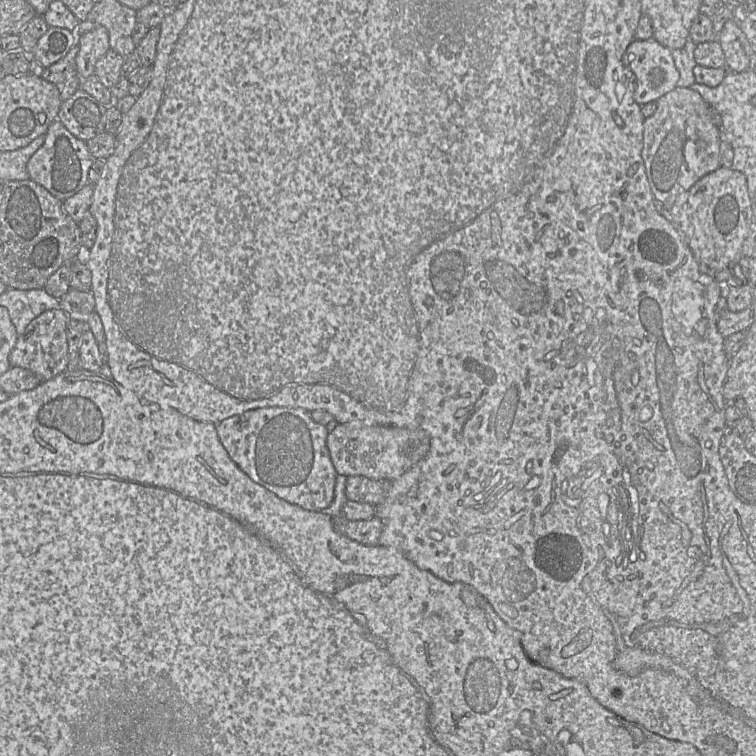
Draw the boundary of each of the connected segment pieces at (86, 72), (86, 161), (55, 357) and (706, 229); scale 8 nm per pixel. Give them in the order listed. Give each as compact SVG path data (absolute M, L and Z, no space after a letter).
M98 26L79 35L77 43L79 52L76 67L80 78L84 80L94 75L95 64L110 50L109 34L105 27Z
M56 119L48 128L44 143L30 158L27 171L31 180L46 188L63 202L89 183L89 170L95 160L96 158L90 153L87 143L75 137Z
M60 307L46 310L34 318L9 355L11 367L21 367L30 370L41 381L45 382L69 369L68 352L68 317Z
M721 166L701 178L690 190L680 194L670 213L671 219L692 250L700 271L714 278L726 289L732 274L734 276L740 271L740 267L733 266L740 257L744 257L741 253L742 244L752 230L752 205L746 176L732 167Z

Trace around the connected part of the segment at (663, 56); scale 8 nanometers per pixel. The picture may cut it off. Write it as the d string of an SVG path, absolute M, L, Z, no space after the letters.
M654 37L633 40L623 55L623 63L635 74L634 100L640 106L656 102L677 87L680 74L671 51Z

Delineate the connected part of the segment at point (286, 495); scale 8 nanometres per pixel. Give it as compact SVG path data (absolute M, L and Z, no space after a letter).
M265 407L218 423L218 437L230 458L254 482L278 498L321 512L334 499L337 472L327 448L329 431L301 408Z

